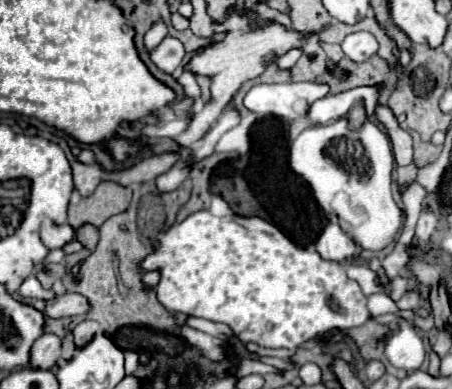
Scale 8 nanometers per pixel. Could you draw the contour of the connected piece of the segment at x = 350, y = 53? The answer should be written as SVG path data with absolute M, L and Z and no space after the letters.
M359 31L359 33L347 35L345 41L341 43L341 47L343 47L343 53L345 53L349 59L353 59L353 61L357 61L357 63L363 63L363 61L367 61L371 55L377 53L377 47L379 47L379 45L377 45L377 41L375 41L375 37L373 37L371 33Z

